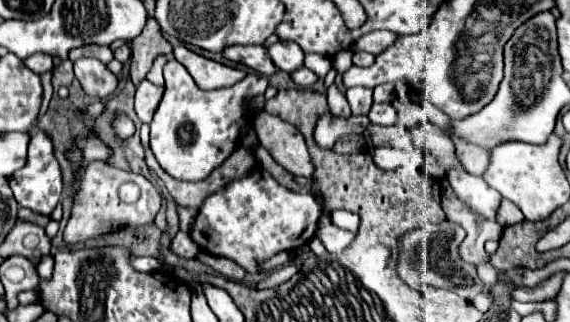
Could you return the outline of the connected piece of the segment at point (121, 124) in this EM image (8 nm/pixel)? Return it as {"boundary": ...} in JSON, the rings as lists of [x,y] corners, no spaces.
{"boundary":[[[116,114],[114,120],[112,120],[112,128],[114,128],[114,132],[116,132],[116,138],[122,140],[122,142],[136,132],[134,122],[132,122],[126,114]]]}

